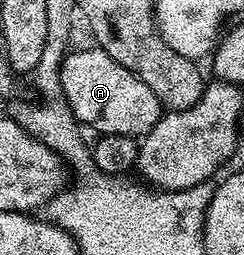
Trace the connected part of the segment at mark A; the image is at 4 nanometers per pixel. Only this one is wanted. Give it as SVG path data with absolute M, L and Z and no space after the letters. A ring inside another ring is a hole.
M73 49L60 61L60 94L81 127L93 126L97 135L113 134L141 139L162 117L158 96L130 68L122 68L106 51Z

